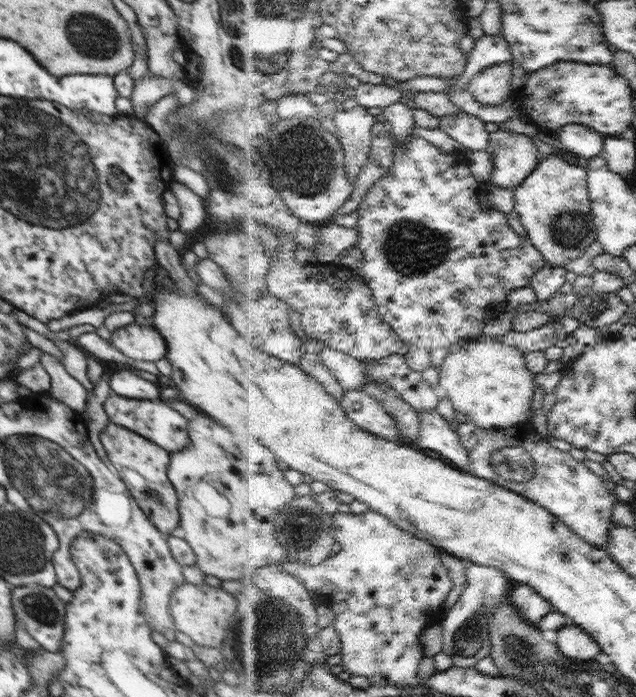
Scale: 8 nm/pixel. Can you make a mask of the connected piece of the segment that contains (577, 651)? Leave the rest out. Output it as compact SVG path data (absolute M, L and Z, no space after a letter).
M569 624L554 635L563 654L578 660L592 660L603 651L598 640L581 626Z

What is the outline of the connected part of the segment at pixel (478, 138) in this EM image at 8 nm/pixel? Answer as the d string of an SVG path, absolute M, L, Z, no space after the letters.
M469 112L451 114L441 119L441 128L468 149L488 150L491 133L486 130L486 121Z

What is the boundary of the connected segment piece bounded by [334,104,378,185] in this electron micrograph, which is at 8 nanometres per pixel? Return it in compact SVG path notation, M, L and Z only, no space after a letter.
M358 104L349 110L337 109L334 121L341 143L347 150L348 176L355 185L371 159L377 116L370 114L368 107Z

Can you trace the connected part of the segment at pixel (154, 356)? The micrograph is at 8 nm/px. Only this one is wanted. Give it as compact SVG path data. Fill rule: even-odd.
M131 323L115 329L111 343L122 354L144 362L156 362L167 355L167 344L159 330L154 326Z

